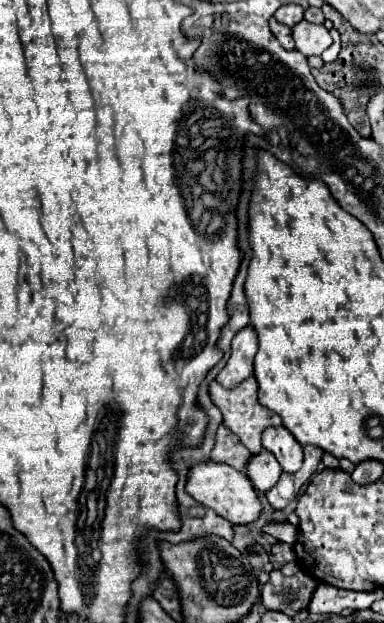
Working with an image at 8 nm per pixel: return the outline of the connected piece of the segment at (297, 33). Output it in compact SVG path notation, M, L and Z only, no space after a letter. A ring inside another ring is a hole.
M306 20L298 22L292 28L292 38L296 42L296 50L302 52L304 56L320 56L332 42L326 26L316 26Z

